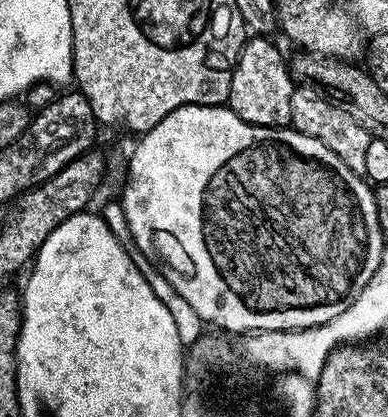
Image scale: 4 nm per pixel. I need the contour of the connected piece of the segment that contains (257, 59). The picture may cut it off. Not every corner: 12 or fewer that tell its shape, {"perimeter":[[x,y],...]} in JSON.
{"perimeter":[[258,34],[243,44],[228,106],[246,124],[290,124],[287,57]]}

